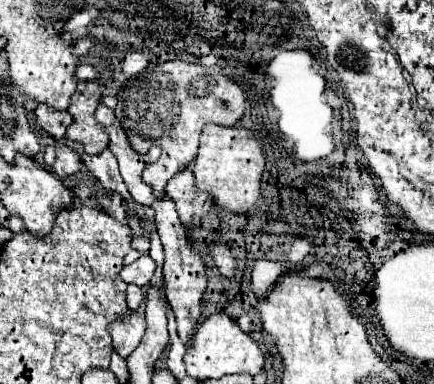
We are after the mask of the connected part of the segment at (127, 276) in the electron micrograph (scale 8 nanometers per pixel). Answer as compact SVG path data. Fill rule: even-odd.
M144 254L144 256L140 256L136 262L132 262L130 266L124 266L120 276L122 276L122 280L124 280L126 284L136 284L136 286L142 288L142 286L150 284L154 270L156 270L154 260Z

